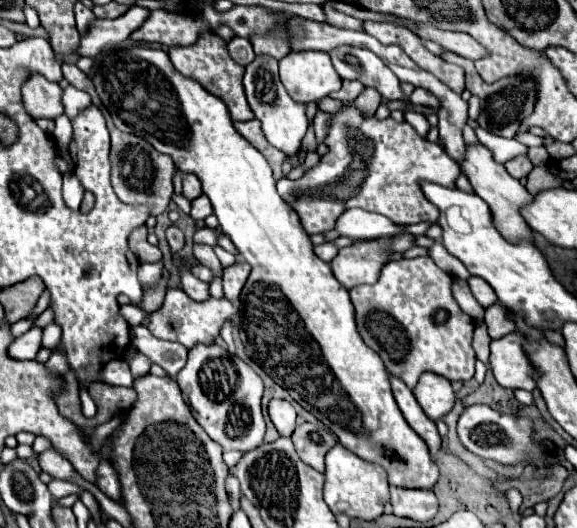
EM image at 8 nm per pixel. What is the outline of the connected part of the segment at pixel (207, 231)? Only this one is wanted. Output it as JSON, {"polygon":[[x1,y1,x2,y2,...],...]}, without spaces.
{"polygon":[[201,228,201,230,195,230,193,234,193,242,205,242,209,246,215,246,217,240,215,240,215,232,211,228]]}

